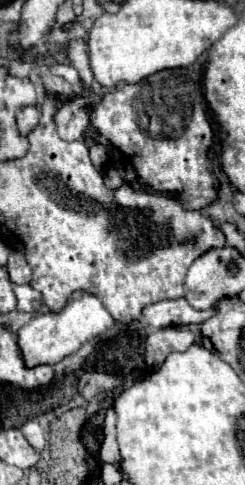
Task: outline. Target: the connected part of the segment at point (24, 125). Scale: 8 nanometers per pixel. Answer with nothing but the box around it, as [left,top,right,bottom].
[18,106,40,136]

